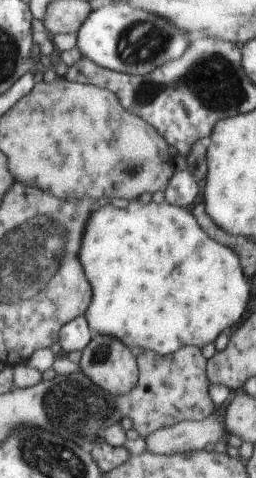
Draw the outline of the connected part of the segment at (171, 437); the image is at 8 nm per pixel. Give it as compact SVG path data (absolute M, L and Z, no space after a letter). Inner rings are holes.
M213 416L201 421L185 420L177 425L160 429L146 437L146 451L152 454L165 455L196 453L198 450L205 450L209 444L215 445L223 441L225 433L228 433L225 423Z

